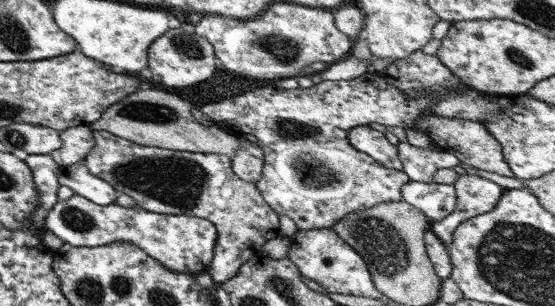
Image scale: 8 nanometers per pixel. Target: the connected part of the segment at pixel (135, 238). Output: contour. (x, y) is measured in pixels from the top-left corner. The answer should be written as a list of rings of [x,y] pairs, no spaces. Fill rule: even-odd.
[[[76,194],[65,200],[58,200],[46,212],[42,227],[74,247],[98,247],[114,242],[131,243],[166,269],[193,276],[207,271],[217,236],[216,228],[207,219],[154,213],[136,204],[132,207],[117,204],[96,205]]]

